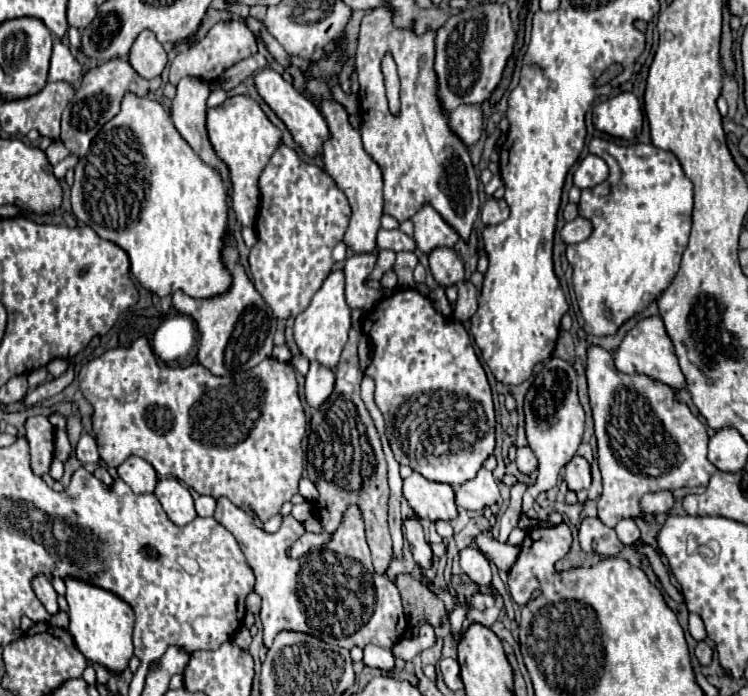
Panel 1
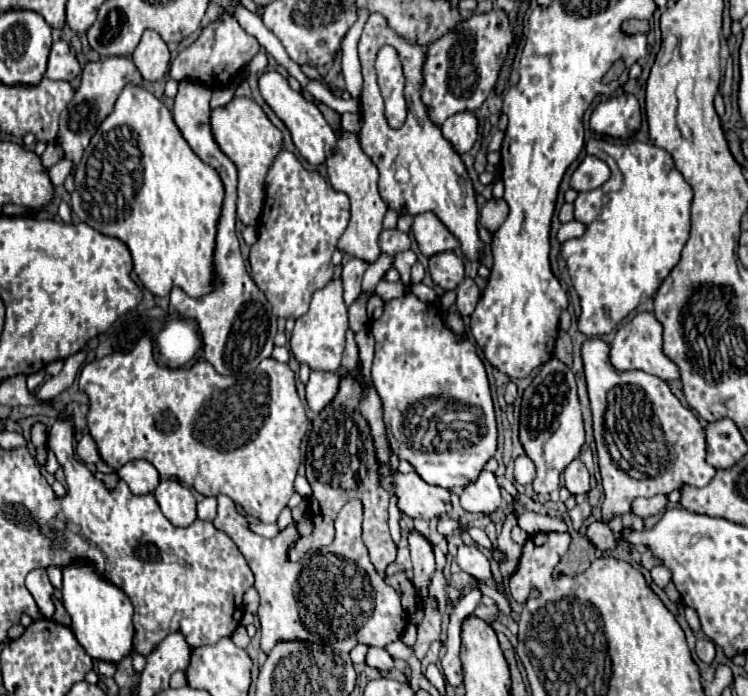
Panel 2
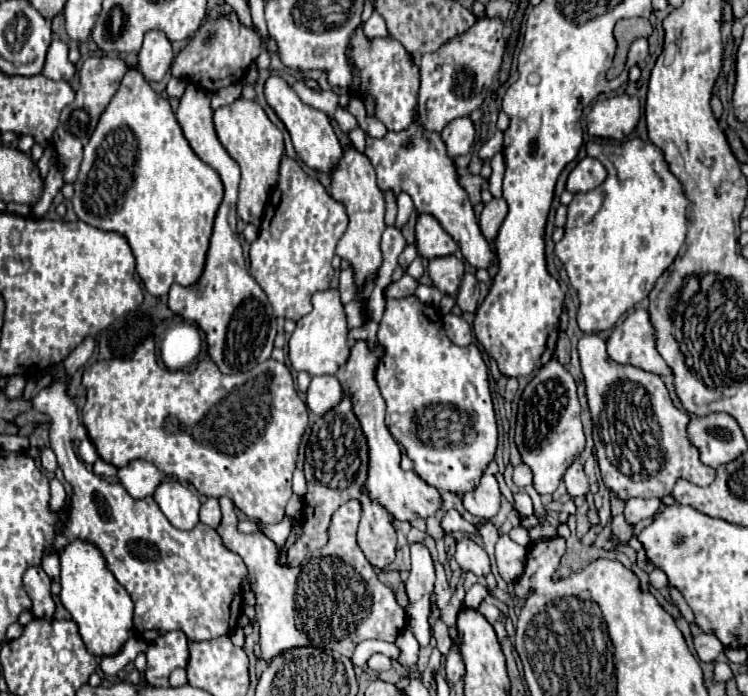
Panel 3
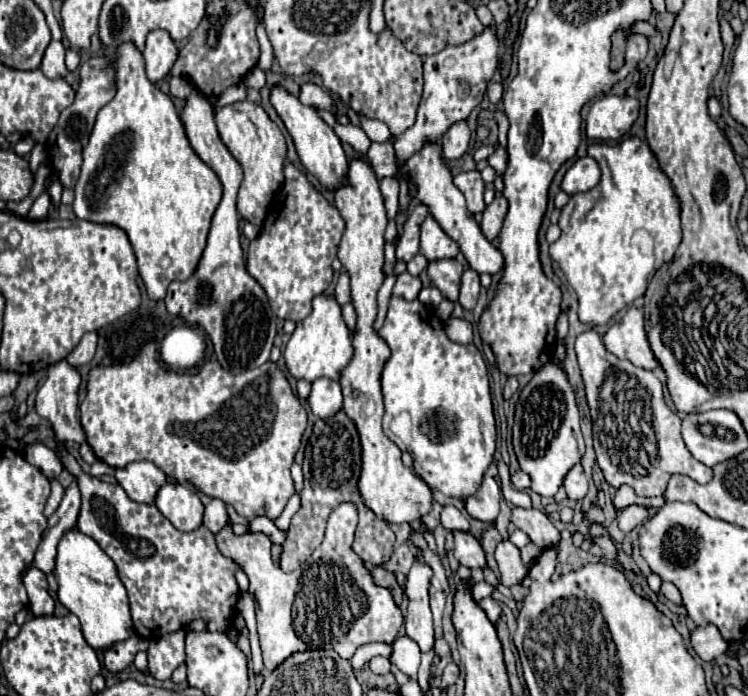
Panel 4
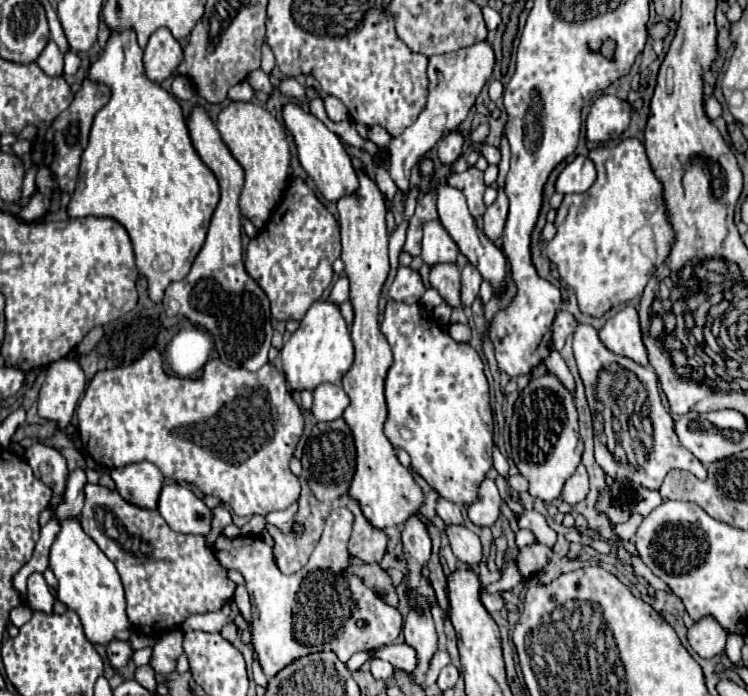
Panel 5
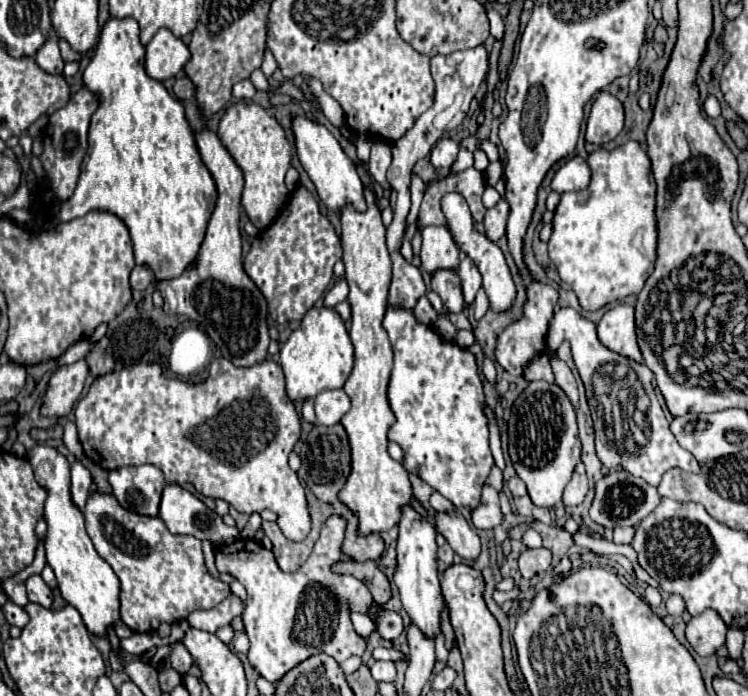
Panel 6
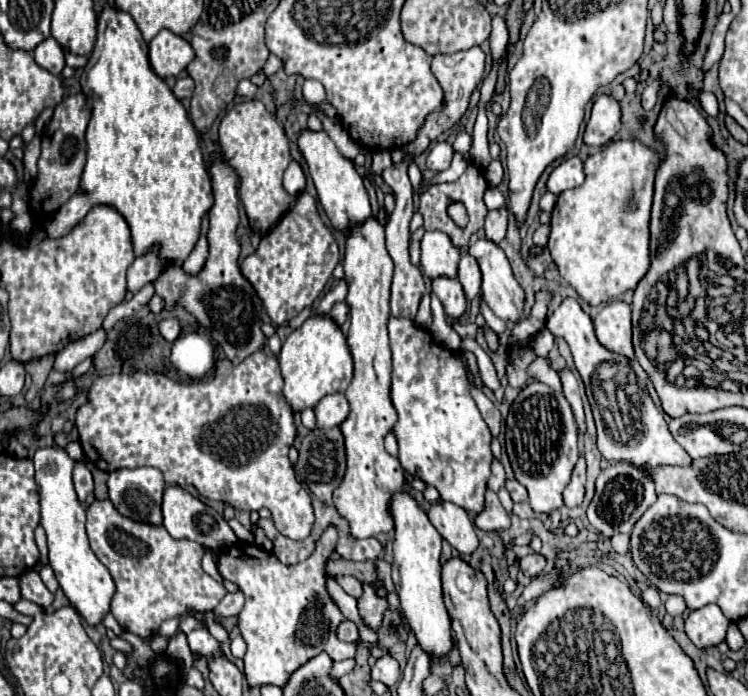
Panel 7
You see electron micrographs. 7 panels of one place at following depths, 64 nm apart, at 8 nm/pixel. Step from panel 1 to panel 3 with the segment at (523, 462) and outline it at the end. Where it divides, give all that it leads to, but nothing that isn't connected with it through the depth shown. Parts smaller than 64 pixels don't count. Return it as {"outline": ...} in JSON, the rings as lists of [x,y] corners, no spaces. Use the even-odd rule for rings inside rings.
{"outline":[[[520,464],[518,468],[514,468],[514,484],[518,488],[526,488],[532,484],[532,474],[530,474],[530,470],[526,470],[526,466]]]}

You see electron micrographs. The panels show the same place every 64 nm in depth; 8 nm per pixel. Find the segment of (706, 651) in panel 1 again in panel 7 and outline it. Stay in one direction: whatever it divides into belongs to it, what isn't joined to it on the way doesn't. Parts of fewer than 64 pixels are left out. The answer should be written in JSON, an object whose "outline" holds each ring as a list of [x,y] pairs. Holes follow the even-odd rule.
{"outline":[[[706,604],[698,610],[692,610],[688,618],[684,620],[688,638],[698,646],[716,646],[726,638],[726,630],[730,626],[730,620],[722,614],[722,610],[714,604]]]}

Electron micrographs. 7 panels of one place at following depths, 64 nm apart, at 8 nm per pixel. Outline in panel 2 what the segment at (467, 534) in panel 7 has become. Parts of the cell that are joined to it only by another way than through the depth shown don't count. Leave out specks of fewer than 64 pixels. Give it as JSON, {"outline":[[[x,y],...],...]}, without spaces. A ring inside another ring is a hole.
{"outline":[[[462,544],[458,548],[456,562],[464,572],[474,576],[476,580],[488,580],[490,578],[490,562],[488,562],[488,558],[482,554],[482,550],[478,546]]]}

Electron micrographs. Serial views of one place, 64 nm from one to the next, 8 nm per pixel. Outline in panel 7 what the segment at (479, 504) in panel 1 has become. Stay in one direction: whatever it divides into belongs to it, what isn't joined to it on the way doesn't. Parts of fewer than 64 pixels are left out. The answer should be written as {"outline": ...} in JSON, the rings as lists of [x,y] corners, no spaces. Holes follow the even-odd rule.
{"outline":[[[494,490],[486,492],[486,508],[476,516],[476,526],[484,532],[500,532],[510,528],[510,514],[504,510]]]}

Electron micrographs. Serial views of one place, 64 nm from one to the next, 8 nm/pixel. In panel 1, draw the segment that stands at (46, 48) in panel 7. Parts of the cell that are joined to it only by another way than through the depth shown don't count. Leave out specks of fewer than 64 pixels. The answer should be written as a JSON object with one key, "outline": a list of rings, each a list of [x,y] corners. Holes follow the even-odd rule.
{"outline":[[[56,40],[54,42],[54,50],[52,50],[52,58],[50,58],[50,72],[48,72],[48,82],[78,82],[82,78],[82,66],[78,64],[78,60],[72,56],[70,48],[62,42]]]}

